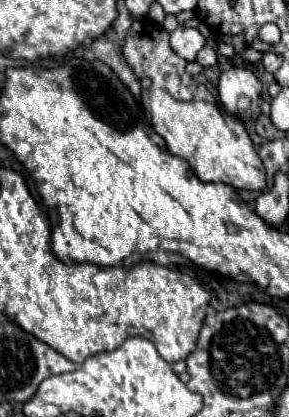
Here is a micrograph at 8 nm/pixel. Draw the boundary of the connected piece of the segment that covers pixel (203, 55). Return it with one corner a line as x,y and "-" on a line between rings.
203,46
197,54
197,62
203,66
203,68
209,68
209,66
215,66
217,64
217,52
213,46

